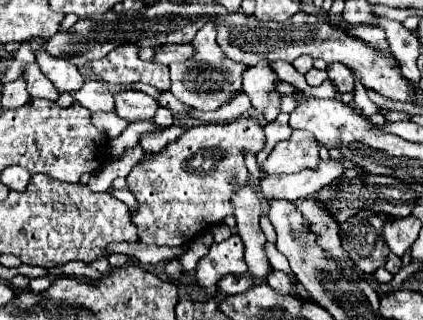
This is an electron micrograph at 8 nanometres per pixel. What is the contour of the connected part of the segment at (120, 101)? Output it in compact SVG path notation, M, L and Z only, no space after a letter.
M123 90L115 94L115 110L127 122L151 120L157 112L159 104L153 96L139 90Z

